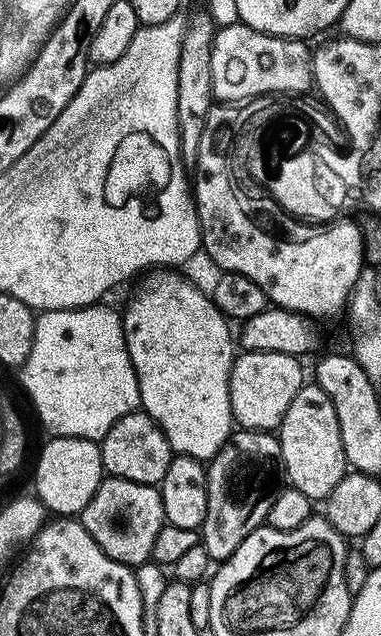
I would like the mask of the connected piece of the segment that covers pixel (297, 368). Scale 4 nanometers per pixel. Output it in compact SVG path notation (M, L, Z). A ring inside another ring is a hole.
M284 352L239 353L230 373L230 399L234 405L234 420L244 430L277 431L284 416L296 400L296 392L304 384L302 366L297 357Z

